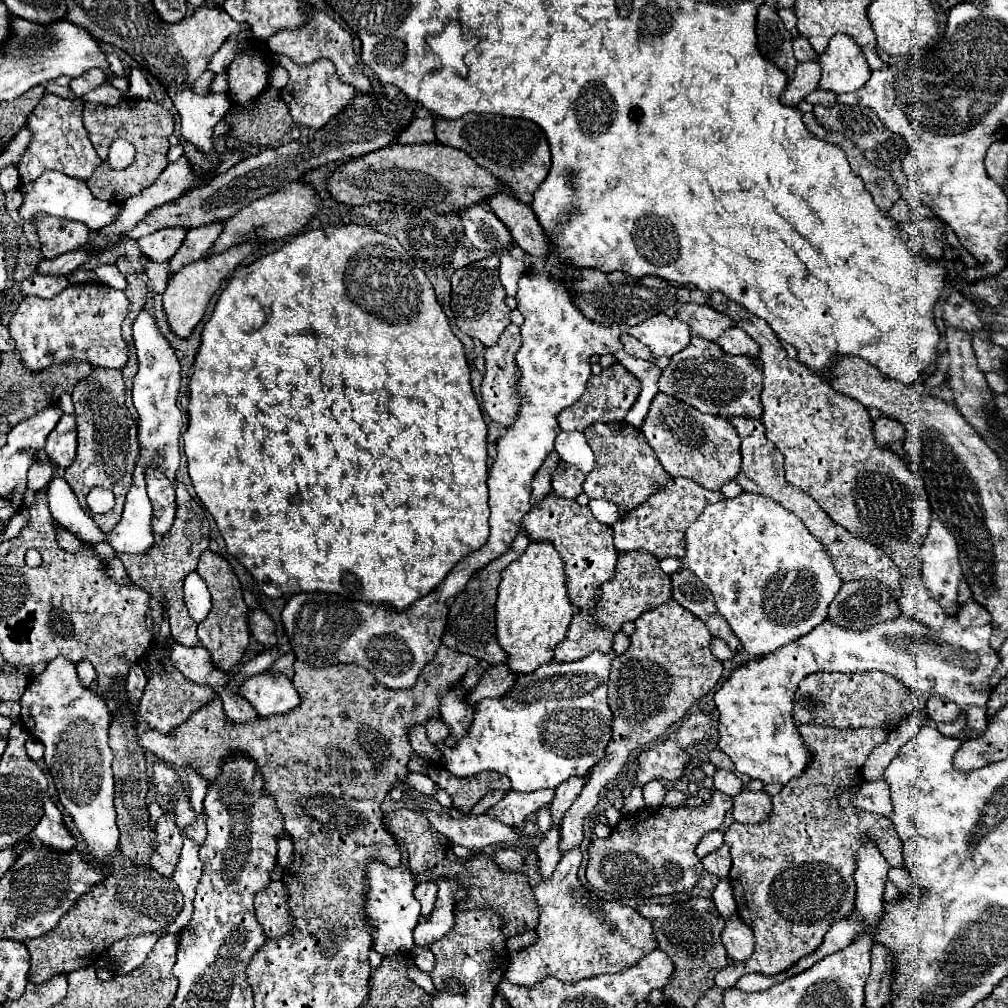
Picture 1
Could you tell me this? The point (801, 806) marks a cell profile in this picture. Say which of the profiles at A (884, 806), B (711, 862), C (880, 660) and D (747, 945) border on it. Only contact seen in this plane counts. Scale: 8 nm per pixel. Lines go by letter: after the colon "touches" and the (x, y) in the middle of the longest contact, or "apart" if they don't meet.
A: touches (863, 811)
B: touches (730, 858)
C: touches (809, 751)
D: touches (751, 929)

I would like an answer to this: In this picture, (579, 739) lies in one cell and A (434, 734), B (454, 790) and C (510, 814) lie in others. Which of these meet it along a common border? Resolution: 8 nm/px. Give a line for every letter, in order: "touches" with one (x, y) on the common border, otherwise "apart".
A: touches (449, 730)
B: touches (477, 774)
C: touches (532, 791)

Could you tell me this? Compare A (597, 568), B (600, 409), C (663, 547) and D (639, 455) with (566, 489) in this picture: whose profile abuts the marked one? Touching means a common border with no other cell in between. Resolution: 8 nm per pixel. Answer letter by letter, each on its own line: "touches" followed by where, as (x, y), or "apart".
A: touches (563, 496)
B: apart
C: apart
D: touches (583, 482)

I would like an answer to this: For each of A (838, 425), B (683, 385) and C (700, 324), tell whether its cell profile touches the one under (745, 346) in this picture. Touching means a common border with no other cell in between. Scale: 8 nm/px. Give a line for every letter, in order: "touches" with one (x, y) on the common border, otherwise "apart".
A: touches (751, 337)
B: touches (735, 355)
C: touches (722, 333)

